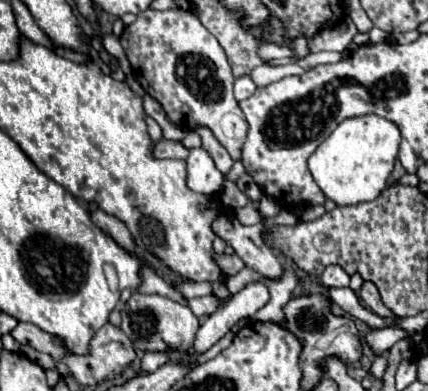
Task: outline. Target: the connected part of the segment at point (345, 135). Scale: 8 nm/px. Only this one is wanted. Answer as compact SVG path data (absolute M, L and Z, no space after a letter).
M377 114L353 116L343 120L331 136L309 156L309 172L323 190L339 206L355 206L375 200L385 188L395 166L401 144L401 132L391 122Z

